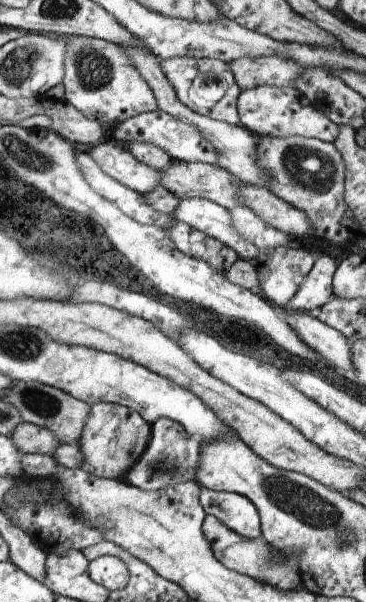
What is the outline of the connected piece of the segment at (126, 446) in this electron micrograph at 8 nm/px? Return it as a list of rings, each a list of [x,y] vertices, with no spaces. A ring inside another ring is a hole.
[[[98,402],[91,407],[88,424],[77,443],[84,454],[82,469],[96,477],[123,479],[128,471],[145,453],[152,438],[151,423],[145,422],[136,410],[113,404]]]

